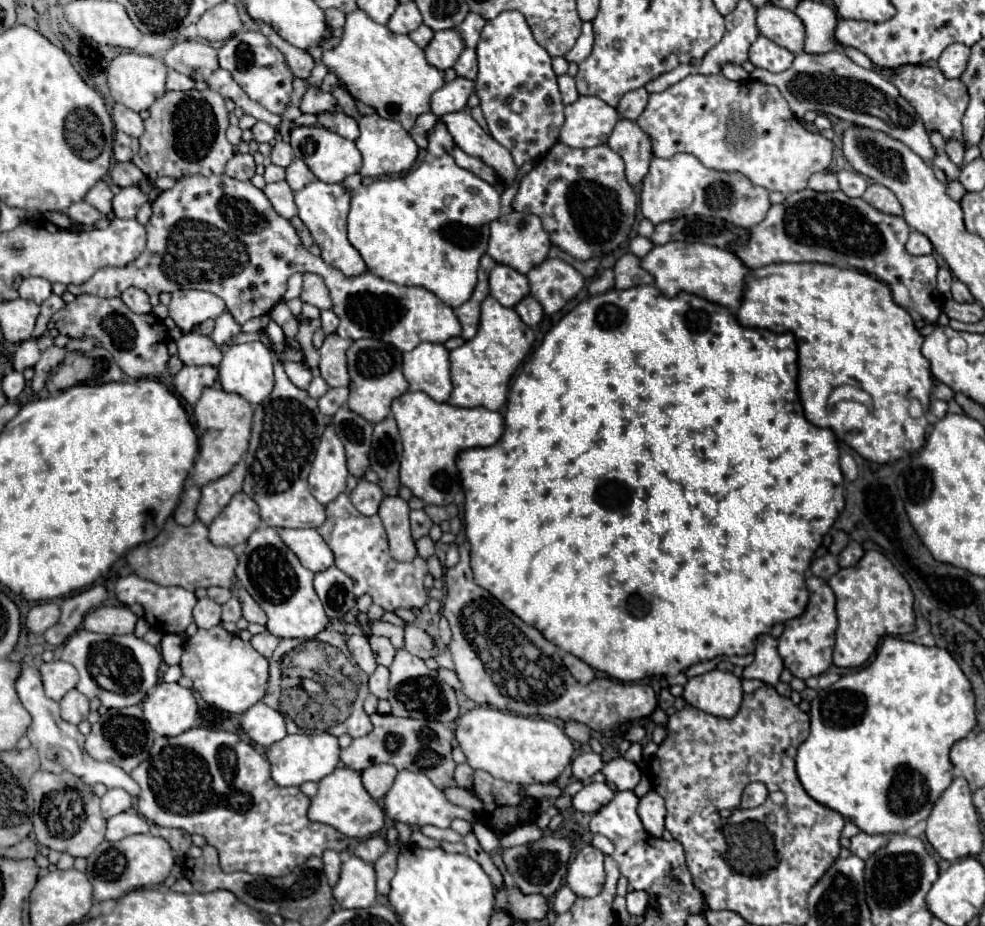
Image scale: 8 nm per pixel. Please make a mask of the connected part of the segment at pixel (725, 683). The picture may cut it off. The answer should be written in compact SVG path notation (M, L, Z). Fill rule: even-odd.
M711 670L689 678L683 686L683 698L697 710L719 718L731 718L737 714L743 698L741 680L731 672Z

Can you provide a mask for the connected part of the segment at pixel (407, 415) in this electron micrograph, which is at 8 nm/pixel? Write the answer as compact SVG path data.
M405 392L393 402L391 410L403 440L403 458L399 468L401 484L425 504L451 504L461 490L461 476L455 466L457 454L465 448L493 446L503 434L503 416L499 412L487 408L457 408L447 402L439 404L425 392Z

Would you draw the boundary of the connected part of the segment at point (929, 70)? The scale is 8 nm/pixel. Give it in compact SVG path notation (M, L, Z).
M903 64L897 68L881 68L875 66L883 76L887 76L887 80L891 80L891 84L895 84L895 88L899 88L899 94L915 108L917 116L923 120L923 126L927 128L927 132L941 132L941 136L949 142L949 140L961 140L963 142L963 126L961 126L961 118L963 112L967 110L969 104L969 94L967 88L961 80L949 80L943 76L943 72L935 66L919 66L919 64Z

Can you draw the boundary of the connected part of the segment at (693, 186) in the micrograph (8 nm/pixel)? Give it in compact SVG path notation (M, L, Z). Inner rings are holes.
M675 154L667 160L653 156L649 174L643 178L641 212L653 224L681 216L715 216L735 226L753 228L765 218L769 206L769 192L765 188L751 184L743 174L737 172L709 170L691 154ZM713 194L719 200L713 200Z

